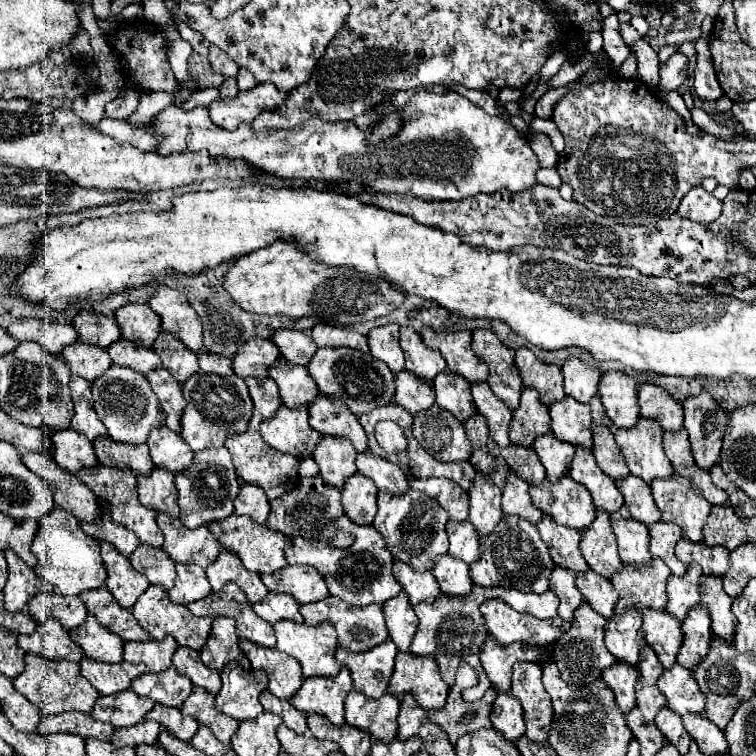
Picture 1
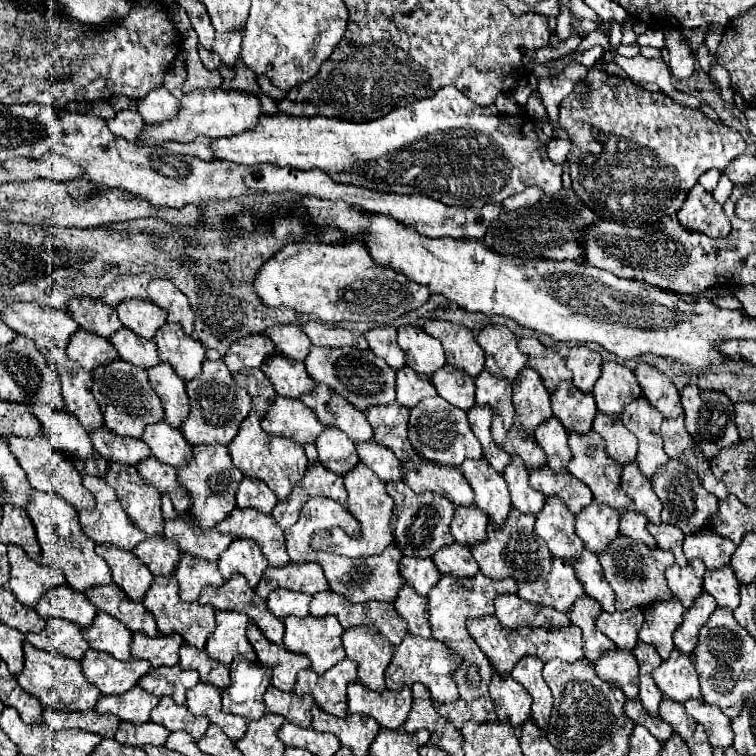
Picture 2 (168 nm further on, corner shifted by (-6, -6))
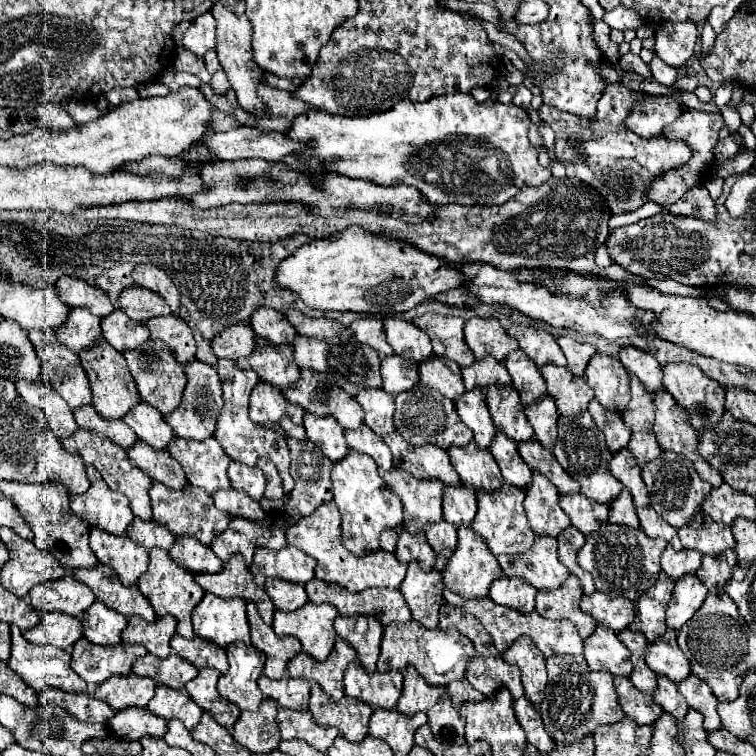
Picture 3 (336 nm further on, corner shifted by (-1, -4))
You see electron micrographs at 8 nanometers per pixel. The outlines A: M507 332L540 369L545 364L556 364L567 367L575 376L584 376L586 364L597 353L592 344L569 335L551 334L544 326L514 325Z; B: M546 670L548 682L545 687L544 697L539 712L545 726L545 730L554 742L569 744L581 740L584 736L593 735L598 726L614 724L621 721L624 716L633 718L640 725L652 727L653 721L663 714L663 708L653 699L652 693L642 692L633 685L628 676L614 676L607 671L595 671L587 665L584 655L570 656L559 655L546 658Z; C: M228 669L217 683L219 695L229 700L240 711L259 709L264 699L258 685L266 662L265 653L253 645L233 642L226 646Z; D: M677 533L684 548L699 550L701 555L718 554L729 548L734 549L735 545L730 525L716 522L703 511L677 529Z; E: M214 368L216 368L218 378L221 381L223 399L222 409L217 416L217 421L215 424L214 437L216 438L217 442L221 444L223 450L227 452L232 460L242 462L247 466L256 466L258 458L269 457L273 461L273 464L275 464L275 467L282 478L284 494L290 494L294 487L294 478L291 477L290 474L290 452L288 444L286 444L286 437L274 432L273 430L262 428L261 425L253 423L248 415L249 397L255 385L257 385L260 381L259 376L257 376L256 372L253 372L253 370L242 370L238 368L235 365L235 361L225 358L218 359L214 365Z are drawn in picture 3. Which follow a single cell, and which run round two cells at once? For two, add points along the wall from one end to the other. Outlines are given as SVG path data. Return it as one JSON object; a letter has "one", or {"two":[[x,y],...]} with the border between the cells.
{"A":{"two":[[557,336],[555,340],[566,360],[566,366]]},"B":{"two":[[614,676],[614,691],[625,715]]},"C":"one","D":"one","E":"one"}

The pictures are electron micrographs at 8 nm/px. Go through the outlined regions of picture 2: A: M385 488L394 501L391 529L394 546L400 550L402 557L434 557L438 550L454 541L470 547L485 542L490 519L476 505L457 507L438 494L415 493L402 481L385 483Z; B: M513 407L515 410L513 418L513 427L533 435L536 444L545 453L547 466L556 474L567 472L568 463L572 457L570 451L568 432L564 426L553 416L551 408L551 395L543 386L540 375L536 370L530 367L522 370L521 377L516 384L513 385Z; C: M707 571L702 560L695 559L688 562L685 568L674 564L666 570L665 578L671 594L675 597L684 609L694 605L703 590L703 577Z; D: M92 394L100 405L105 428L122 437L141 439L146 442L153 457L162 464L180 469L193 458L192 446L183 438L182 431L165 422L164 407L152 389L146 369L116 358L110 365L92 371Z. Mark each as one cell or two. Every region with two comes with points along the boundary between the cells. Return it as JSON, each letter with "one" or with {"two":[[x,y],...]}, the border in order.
{"A":{"two":[[456,506],[449,523],[449,534],[455,540]]},"B":{"two":[[552,414],[547,421],[544,421],[533,432],[533,435]]},"C":"one","D":{"two":[[164,421],[149,424],[143,430],[141,438]]}}

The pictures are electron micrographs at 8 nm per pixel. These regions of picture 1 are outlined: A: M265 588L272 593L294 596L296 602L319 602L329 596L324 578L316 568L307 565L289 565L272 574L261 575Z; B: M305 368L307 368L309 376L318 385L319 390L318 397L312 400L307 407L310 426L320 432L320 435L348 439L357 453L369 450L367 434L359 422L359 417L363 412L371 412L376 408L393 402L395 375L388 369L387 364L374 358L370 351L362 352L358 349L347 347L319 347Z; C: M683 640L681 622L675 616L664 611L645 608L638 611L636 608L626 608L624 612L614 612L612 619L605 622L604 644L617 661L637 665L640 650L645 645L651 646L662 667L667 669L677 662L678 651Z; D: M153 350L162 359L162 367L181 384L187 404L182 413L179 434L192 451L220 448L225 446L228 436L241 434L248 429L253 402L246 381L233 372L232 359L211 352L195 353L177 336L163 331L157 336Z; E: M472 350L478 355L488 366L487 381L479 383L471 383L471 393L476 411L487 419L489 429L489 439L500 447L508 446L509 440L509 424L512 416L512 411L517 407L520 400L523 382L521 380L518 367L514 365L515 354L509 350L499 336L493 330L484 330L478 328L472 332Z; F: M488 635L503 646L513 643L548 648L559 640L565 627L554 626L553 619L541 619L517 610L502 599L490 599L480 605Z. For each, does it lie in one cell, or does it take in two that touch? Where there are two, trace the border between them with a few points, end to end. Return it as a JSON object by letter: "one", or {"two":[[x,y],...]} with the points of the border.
{"A":"one","B":{"two":[[319,393],[341,398],[347,407],[358,417]]},"C":{"two":[[641,611],[641,631],[643,639],[647,644]]},"D":{"two":[[198,353],[196,355],[198,368],[182,385]]},"E":{"two":[[487,381],[491,391],[511,411]]},"F":"one"}

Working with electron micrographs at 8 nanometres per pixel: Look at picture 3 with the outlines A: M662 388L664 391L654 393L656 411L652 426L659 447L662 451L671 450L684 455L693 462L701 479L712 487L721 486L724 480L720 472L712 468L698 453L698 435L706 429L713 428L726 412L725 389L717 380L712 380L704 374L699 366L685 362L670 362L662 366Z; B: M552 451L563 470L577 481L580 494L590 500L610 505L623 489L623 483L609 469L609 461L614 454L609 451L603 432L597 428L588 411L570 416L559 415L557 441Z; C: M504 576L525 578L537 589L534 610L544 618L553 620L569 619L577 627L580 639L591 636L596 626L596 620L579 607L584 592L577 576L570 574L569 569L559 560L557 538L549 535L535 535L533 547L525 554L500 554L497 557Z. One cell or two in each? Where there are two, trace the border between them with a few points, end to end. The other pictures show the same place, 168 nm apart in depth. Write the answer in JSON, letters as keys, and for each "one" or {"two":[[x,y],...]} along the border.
{"A":{"two":[[664,391],[667,391],[686,410],[690,423],[698,434]]},"B":"one","C":{"two":[[570,574],[555,588],[541,588],[538,591]]}}

